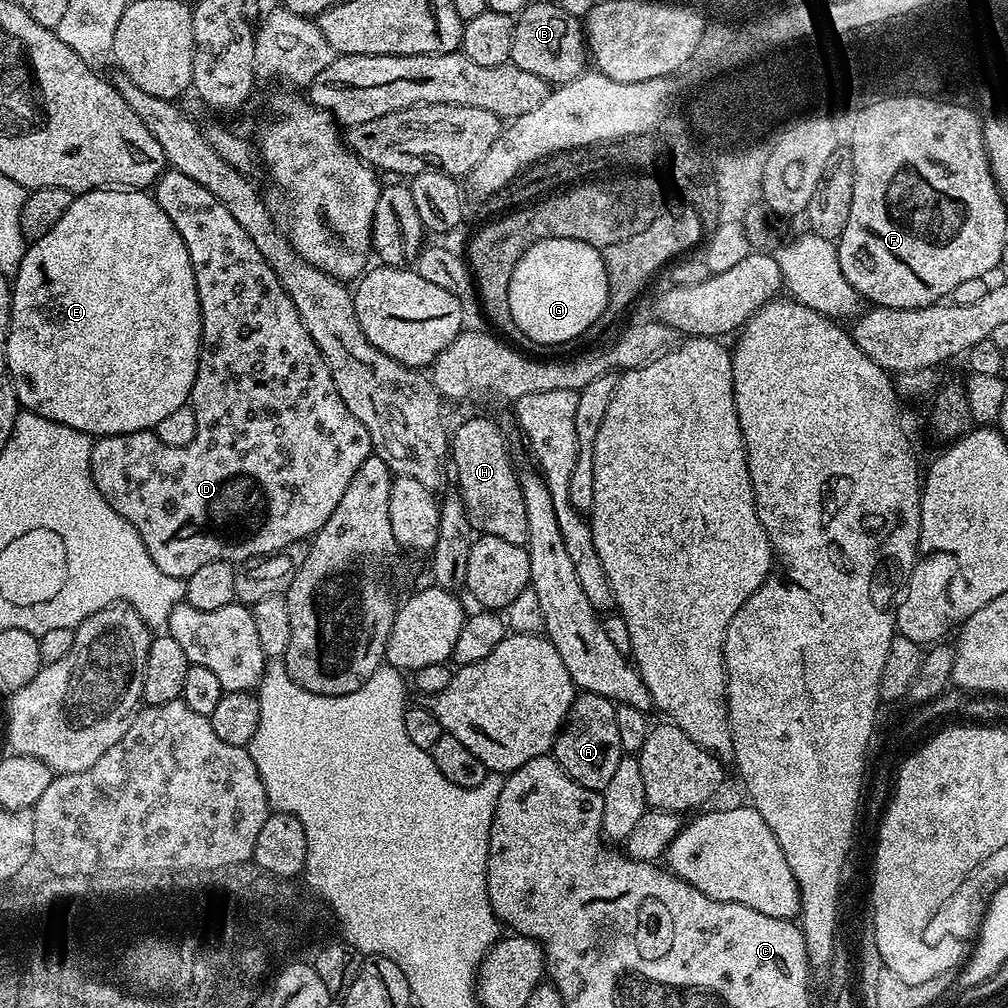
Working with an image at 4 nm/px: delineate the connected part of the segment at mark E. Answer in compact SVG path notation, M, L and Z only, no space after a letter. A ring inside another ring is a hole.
M119 186L110 188L93 188L91 192L81 192L70 202L70 210L58 218L58 223L54 225L54 230L50 234L42 234L42 238L31 241L28 244L26 254L22 258L22 266L18 266L18 274L11 281L12 289L12 314L8 318L8 341L6 342L6 358L8 359L8 375L12 377L12 385L16 391L16 403L21 409L38 414L42 418L50 418L54 422L62 422L79 432L86 432L93 438L101 436L117 436L118 434L130 434L131 432L146 432L155 429L162 418L167 418L173 410L185 407L189 403L188 395L191 394L192 388L197 387L196 371L199 366L200 346L201 346L201 323L200 323L200 299L196 289L196 275L190 262L190 254L186 250L186 242L174 230L174 222L166 218L162 206L147 191L144 190L125 190Z

